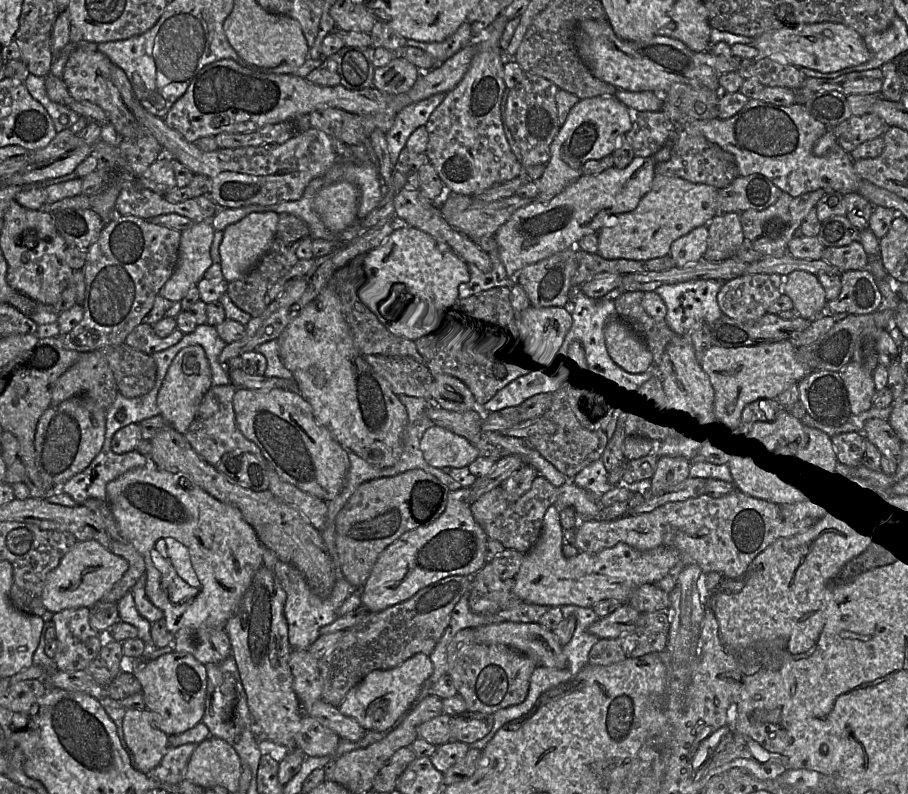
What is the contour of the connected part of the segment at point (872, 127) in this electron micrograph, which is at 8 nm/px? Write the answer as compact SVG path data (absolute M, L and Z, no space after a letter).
M866 113L850 117L833 128L838 145L850 154L861 143L882 137L888 126L877 115Z

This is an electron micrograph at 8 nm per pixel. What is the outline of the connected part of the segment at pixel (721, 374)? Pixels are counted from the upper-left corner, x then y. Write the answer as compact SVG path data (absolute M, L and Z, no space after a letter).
M788 341L725 348L711 345L700 360L712 386L713 417L725 425L737 425L743 407L761 398L776 399L789 386L812 371L797 358L797 348Z

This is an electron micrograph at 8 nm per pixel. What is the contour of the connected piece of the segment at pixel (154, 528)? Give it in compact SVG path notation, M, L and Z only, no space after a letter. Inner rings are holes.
M150 464L132 469L109 482L106 501L120 534L144 559L146 596L163 612L168 631L175 635L183 628L225 628L255 573L263 566L265 547L241 512L208 494L187 476L160 470Z

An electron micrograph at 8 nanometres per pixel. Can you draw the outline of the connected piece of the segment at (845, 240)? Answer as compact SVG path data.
M830 216L820 224L818 239L825 248L842 247L860 240L860 231L846 216Z

